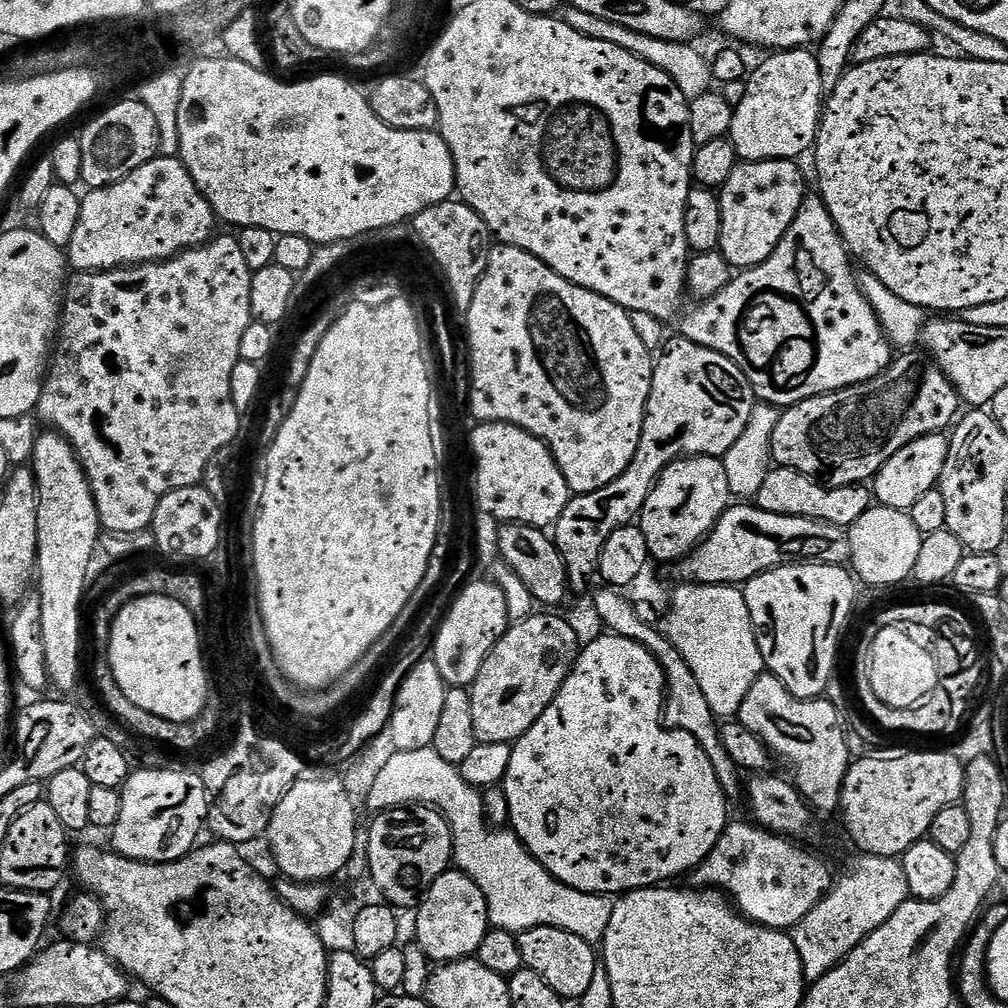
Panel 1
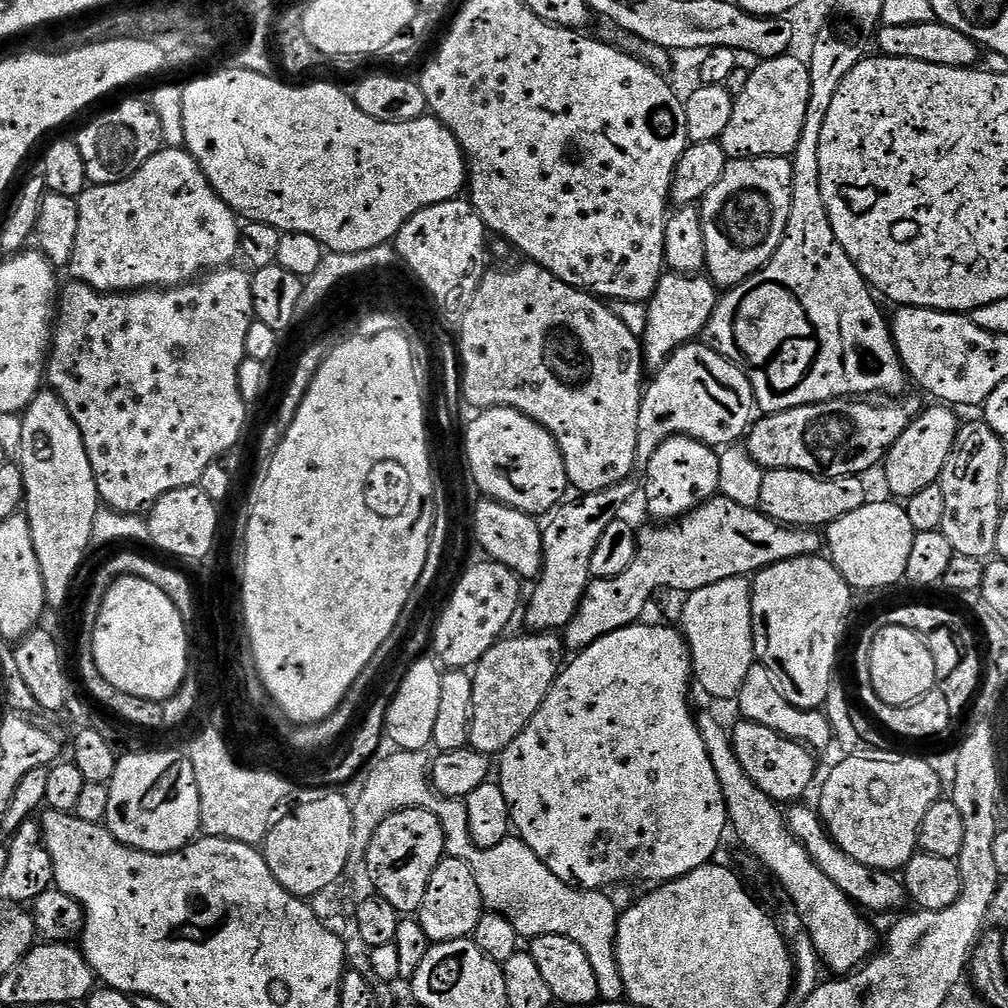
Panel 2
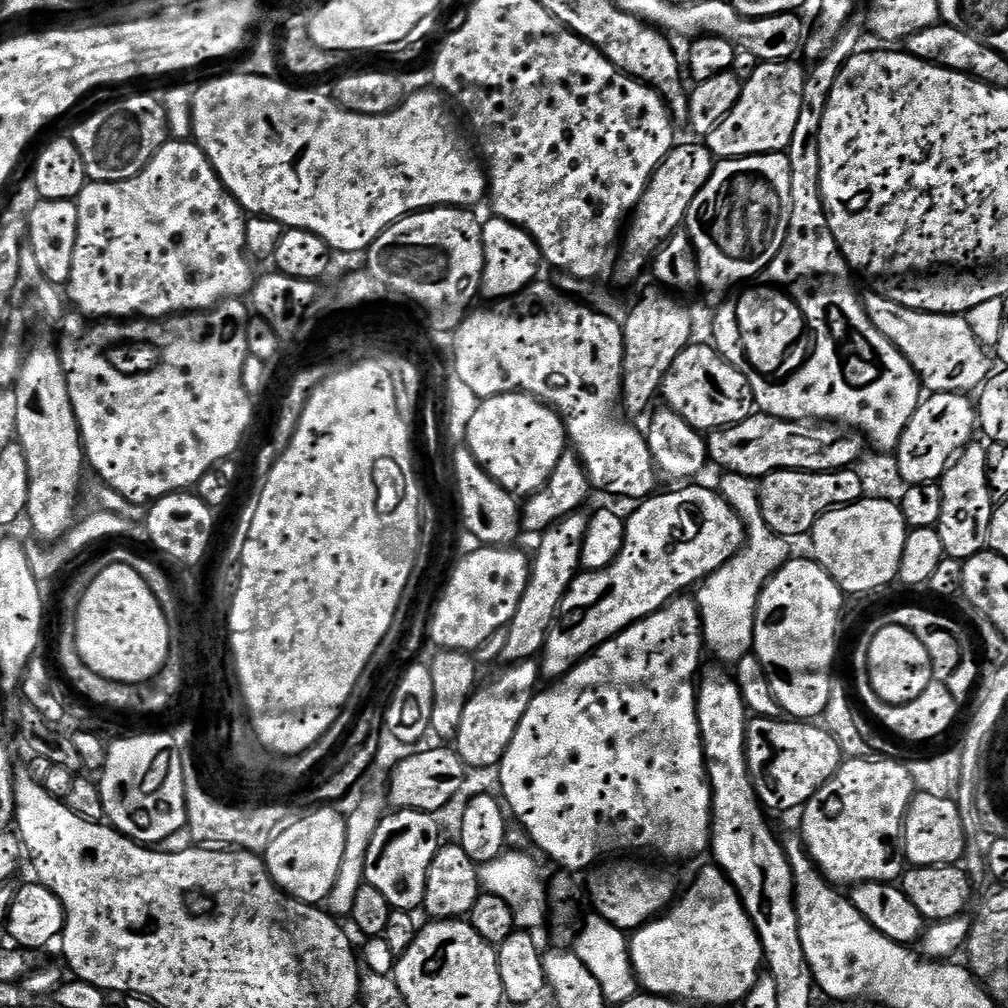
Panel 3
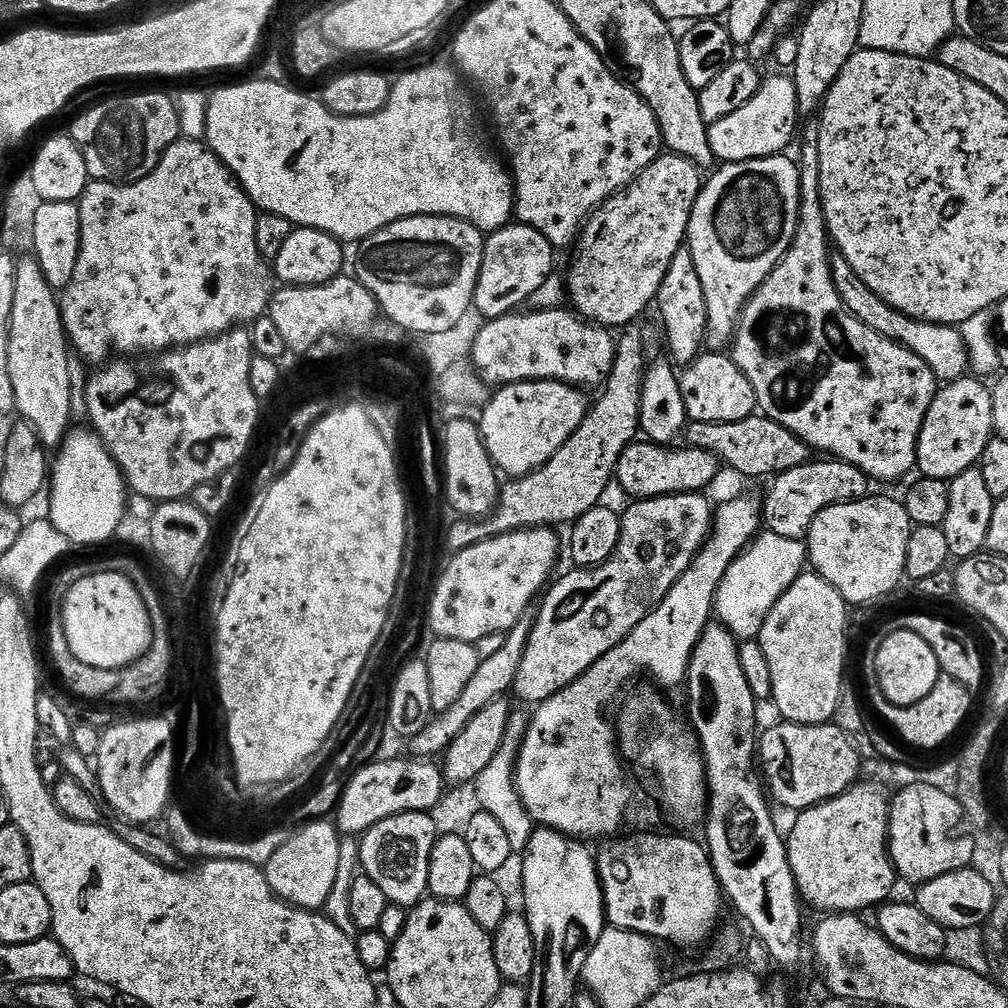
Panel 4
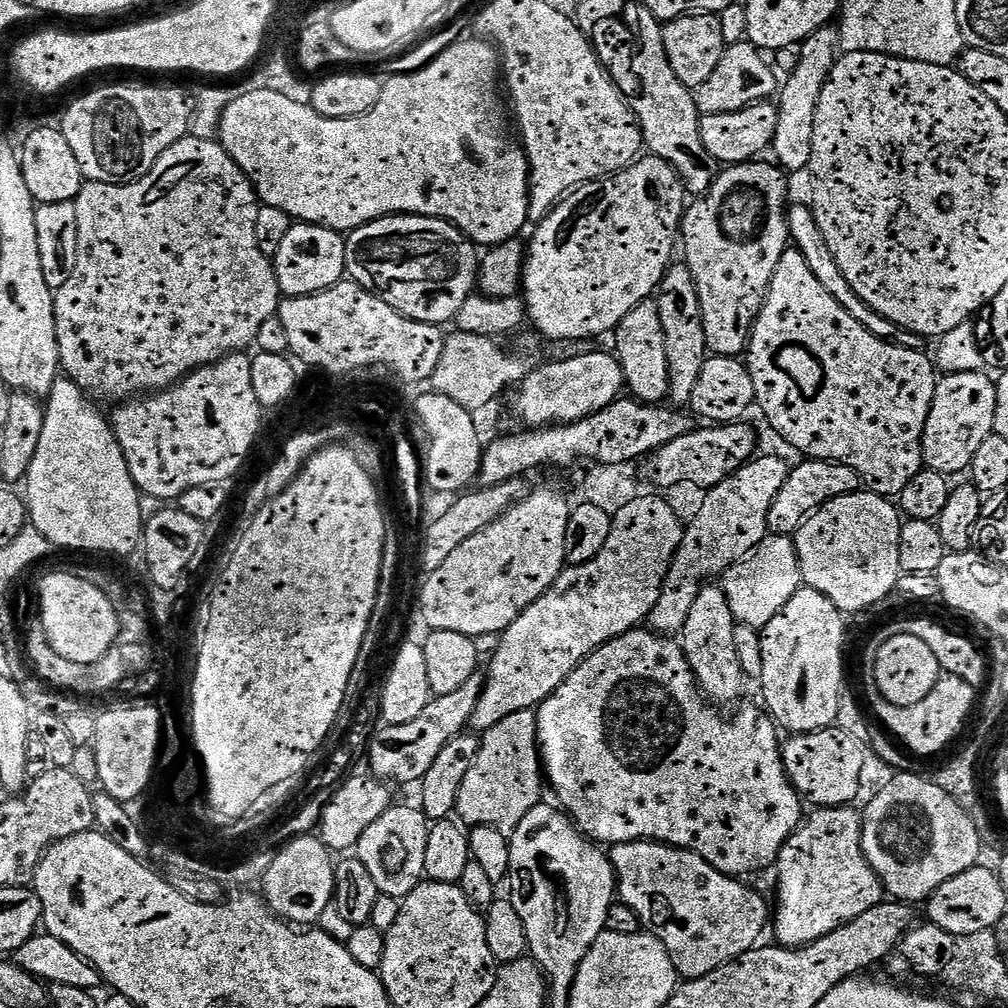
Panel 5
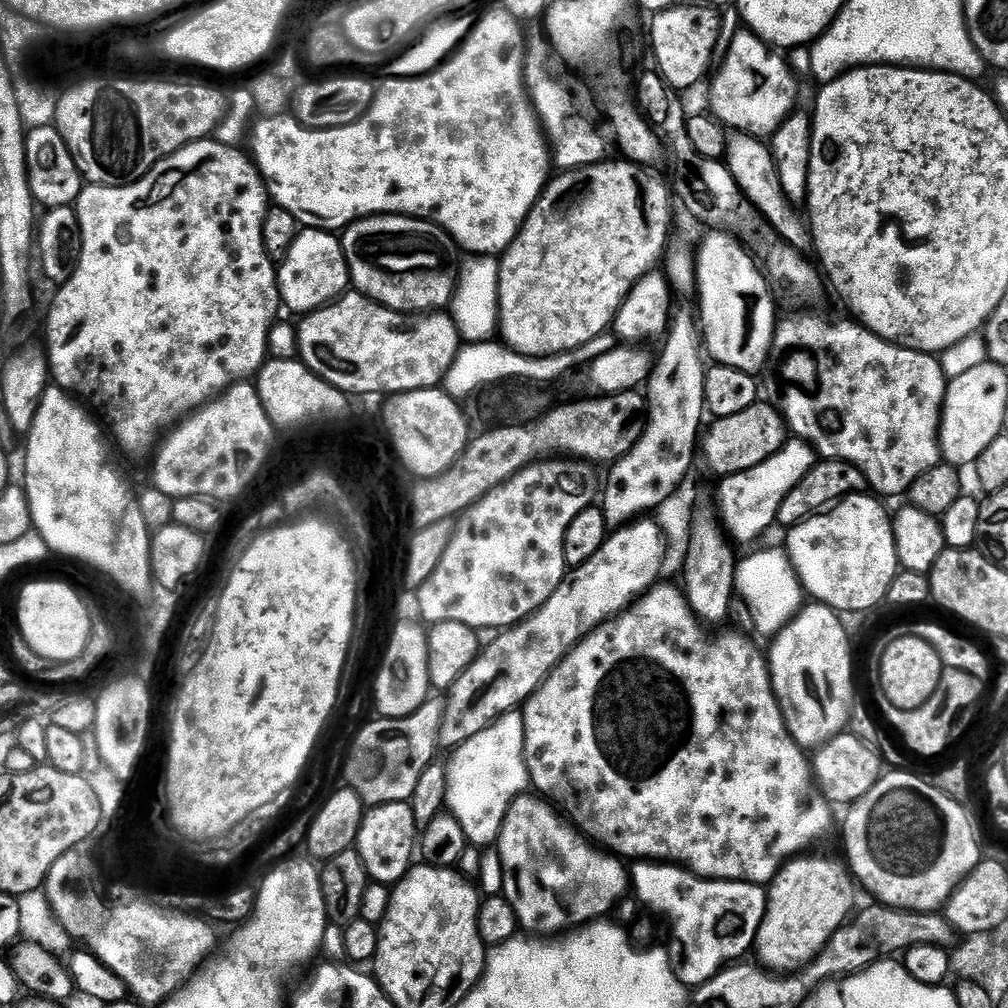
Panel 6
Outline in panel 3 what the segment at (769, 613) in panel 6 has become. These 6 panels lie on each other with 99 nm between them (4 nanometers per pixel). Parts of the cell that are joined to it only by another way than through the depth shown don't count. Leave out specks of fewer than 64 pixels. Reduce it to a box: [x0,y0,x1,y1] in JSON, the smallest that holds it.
[694,474,789,666]

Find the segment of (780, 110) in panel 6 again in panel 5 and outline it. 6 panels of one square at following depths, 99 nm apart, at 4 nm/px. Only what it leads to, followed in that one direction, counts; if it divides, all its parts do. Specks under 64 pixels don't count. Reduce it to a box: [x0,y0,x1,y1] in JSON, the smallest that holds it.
[695,42,778,116]

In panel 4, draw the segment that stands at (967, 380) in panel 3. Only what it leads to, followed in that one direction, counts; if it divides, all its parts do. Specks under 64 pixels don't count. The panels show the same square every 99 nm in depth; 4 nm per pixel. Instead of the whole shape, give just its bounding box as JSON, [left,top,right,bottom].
[831,263,969,382]

